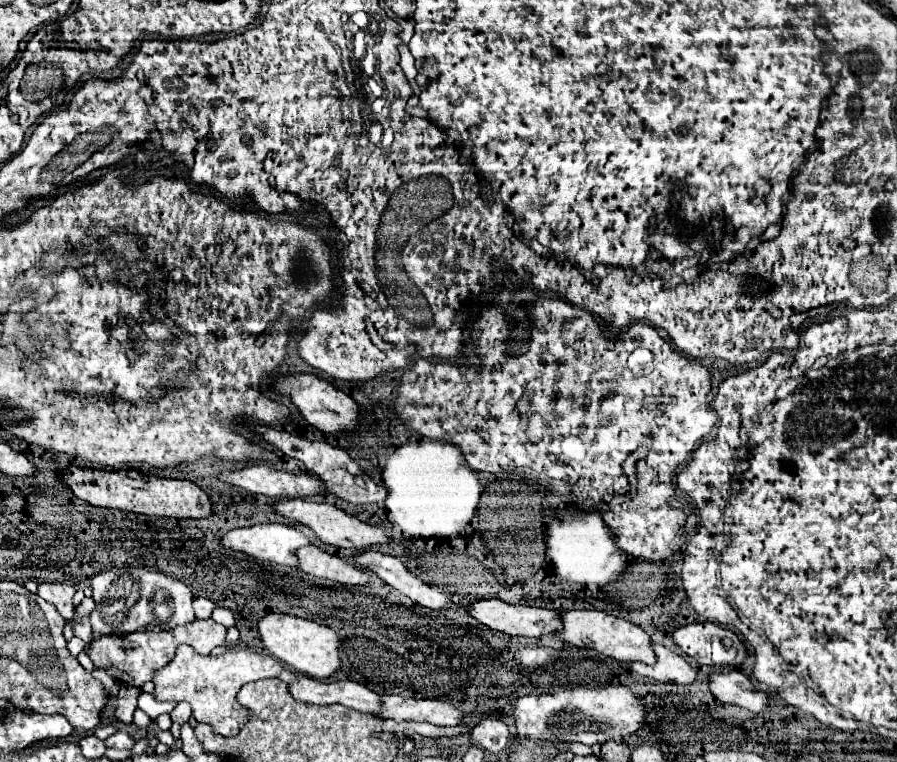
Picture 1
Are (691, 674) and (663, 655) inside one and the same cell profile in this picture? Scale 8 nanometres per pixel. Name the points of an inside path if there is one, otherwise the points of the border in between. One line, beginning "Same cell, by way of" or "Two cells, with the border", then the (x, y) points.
Same cell, by way of (675, 671)

